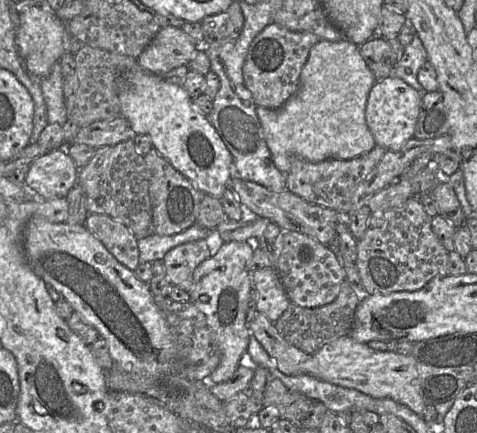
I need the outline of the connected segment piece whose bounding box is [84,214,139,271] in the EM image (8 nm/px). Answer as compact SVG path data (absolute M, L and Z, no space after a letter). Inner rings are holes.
M88 214L84 226L102 242L119 263L132 271L137 269L138 239L123 223L105 214Z

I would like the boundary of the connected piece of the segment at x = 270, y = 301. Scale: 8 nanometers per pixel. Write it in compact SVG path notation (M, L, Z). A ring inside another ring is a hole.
M266 267L252 272L251 276L257 292L257 312L276 322L291 303L277 271L274 267Z

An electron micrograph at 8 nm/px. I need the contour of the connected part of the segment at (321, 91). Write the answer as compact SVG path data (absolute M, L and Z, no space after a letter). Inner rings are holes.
M321 39L317 42L311 48L302 68L296 93L279 109L256 107L264 138L277 169L287 174L290 171L292 160L296 158L310 162L328 159L349 160L371 151L376 142L366 123L365 111L369 92L376 81L357 44L348 39L336 42Z

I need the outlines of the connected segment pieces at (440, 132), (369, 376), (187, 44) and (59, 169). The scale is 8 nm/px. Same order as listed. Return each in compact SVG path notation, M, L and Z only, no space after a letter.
M424 92L414 138L426 140L449 134L449 114L442 93Z
M350 335L322 346L300 364L300 373L342 387L355 389L374 398L390 398L410 408L420 417L426 404L420 392L419 374L412 355L392 351L377 351L365 343L356 342Z
M167 26L158 31L137 61L143 70L163 74L179 66L188 65L200 47L204 46L198 45L182 28Z
M67 149L51 150L33 160L24 183L44 199L63 198L77 183L79 170Z

